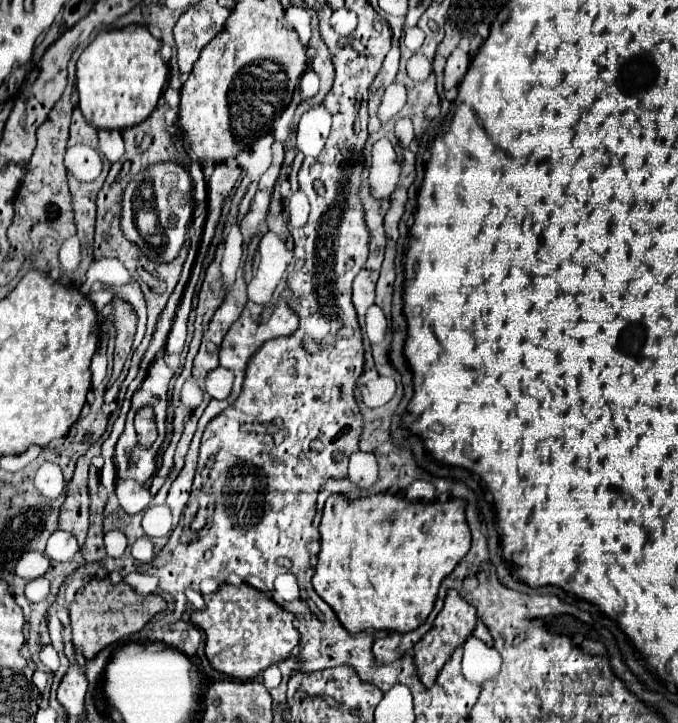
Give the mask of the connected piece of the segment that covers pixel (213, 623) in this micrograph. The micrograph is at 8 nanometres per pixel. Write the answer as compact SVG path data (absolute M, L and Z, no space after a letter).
M247 583L219 585L219 589L215 593L205 595L205 609L195 611L191 615L191 623L205 633L205 655L211 661L211 667L229 677L241 679L241 681L255 679L263 669L267 669L269 665L279 663L291 655L291 649L299 643L299 631L293 627L293 621L295 621L293 613L289 613L281 605L277 605L273 601L273 597L267 595L265 591L259 591Z

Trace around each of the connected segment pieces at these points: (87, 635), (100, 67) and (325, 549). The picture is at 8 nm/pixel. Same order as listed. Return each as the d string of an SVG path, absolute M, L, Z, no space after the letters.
M93 577L83 589L75 593L75 599L69 605L71 629L73 629L73 647L87 661L95 659L99 651L109 647L111 643L129 637L141 631L157 613L165 609L165 599L159 595L137 595L125 581L111 585L109 579Z
M145 25L101 31L77 61L77 91L83 117L97 129L127 129L143 123L155 111L167 83L169 67L161 59L161 43Z
M389 491L375 493L375 495L369 495L369 497L359 497L359 499L349 499L347 495L341 495L341 493L329 495L329 499L325 501L321 525L319 525L321 551L319 551L319 561L317 561L315 575L313 575L313 587L315 587L317 595L335 611L341 625L351 633L359 633L363 629L371 629L371 631L379 631L379 629L385 629L385 631L413 631L413 629L417 629L427 619L427 615L431 613L441 581L457 567L457 563L467 555L467 551L471 547L471 531L469 531L469 525L467 525L467 519L465 519L465 507L467 507L465 499L409 501L407 497L403 497L399 493L389 493Z

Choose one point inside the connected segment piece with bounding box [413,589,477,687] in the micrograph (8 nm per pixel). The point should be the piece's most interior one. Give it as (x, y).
(456, 621)

